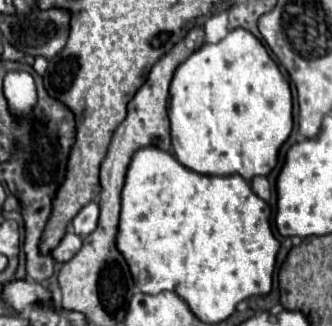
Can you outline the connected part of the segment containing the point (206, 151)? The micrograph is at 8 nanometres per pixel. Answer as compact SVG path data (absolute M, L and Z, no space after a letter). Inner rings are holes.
M246 29L230 31L218 43L204 43L174 73L168 117L176 159L202 175L240 175L246 181L268 175L278 165L278 151L292 131L292 93L266 47Z

